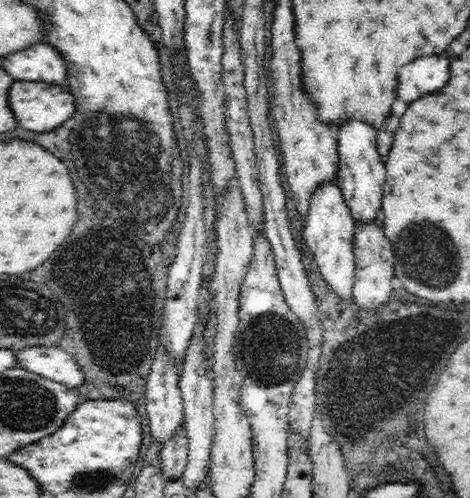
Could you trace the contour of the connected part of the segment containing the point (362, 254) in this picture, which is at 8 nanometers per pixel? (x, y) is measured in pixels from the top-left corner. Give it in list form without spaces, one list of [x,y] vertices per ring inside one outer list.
[[[381,219],[356,226],[354,233],[355,273],[352,299],[362,308],[372,310],[382,306],[392,294],[392,278],[395,276],[394,250],[386,239]]]

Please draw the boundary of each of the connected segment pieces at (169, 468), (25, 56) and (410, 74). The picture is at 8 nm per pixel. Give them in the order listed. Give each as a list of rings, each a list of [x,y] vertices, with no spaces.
[[[183,426],[174,432],[174,436],[166,444],[160,446],[159,455],[165,482],[183,476],[188,458],[187,436]]]
[[[34,44],[22,52],[10,54],[2,66],[16,80],[42,80],[64,86],[68,78],[64,60],[50,44]]]
[[[424,56],[418,58],[404,68],[398,70],[398,96],[406,104],[412,100],[434,94],[442,86],[446,86],[448,80],[448,68],[450,60],[440,56]]]

